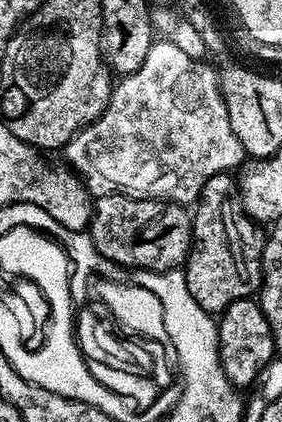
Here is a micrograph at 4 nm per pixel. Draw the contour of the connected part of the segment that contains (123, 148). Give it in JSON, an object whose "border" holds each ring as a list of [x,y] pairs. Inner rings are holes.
{"border":[[[158,39],[151,46],[151,50],[147,50],[143,66],[139,66],[139,70],[135,70],[130,76],[120,77],[116,81],[109,105],[103,110],[99,119],[70,138],[63,149],[66,160],[64,163],[78,177],[86,181],[94,180],[99,187],[106,188],[109,192],[116,190],[131,198],[131,186],[133,186],[133,198],[138,201],[165,200],[161,202],[182,206],[192,205],[203,190],[207,178],[220,172],[240,169],[246,159],[239,138],[235,138],[235,130],[231,130],[231,118],[227,114],[227,106],[221,96],[218,69],[216,67],[213,69],[207,63],[204,59],[188,57],[169,40]]]}

